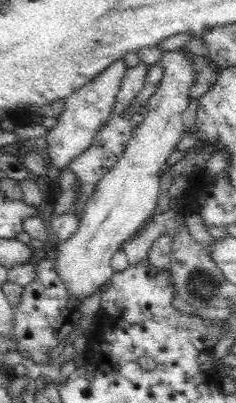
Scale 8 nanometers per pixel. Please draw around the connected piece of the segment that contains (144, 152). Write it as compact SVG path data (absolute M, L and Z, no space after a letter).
M177 49L163 52L159 63L163 76L157 90L145 104L147 112L143 122L134 128L132 138L117 164L97 182L78 219L77 232L69 240L60 241L55 246L58 255L53 265L61 277L59 281L71 297L81 301L110 280L115 272L110 265L111 257L155 210L159 196L159 170L175 151L184 133L181 116L189 104L189 88L195 82L193 63Z

